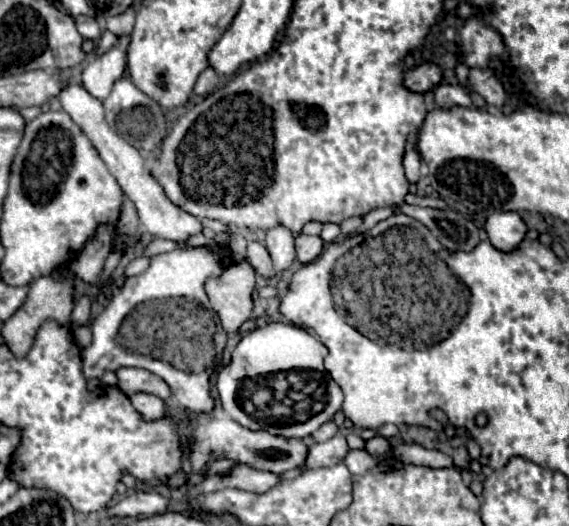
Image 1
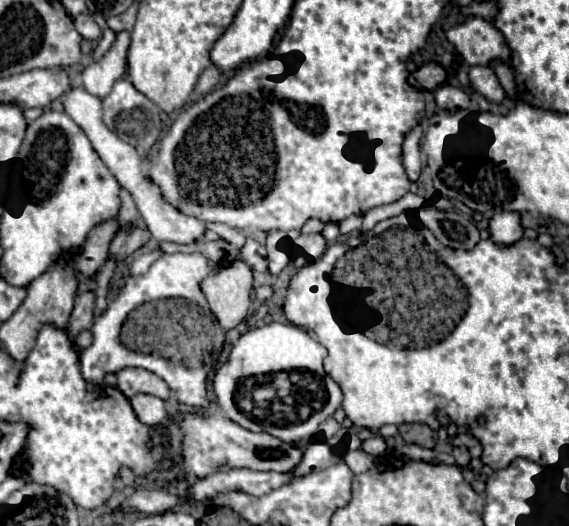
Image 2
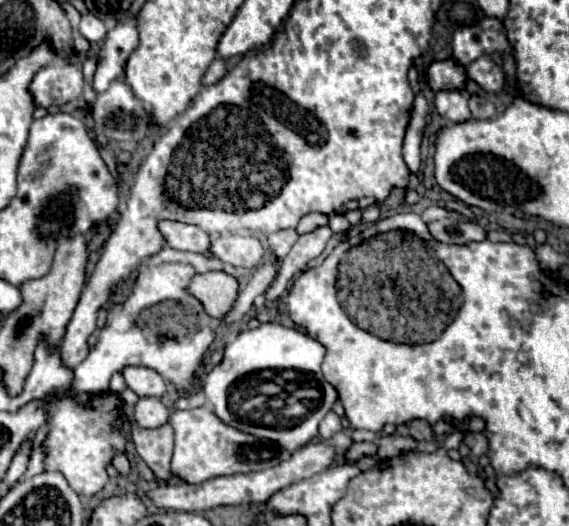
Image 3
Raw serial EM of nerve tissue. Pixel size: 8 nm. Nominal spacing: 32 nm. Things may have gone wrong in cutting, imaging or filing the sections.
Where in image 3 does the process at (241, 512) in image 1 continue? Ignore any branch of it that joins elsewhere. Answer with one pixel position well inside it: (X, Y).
(313, 498)

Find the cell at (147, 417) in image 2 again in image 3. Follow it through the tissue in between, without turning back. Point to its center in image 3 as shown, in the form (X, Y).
(150, 413)

